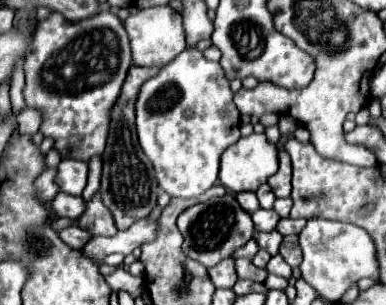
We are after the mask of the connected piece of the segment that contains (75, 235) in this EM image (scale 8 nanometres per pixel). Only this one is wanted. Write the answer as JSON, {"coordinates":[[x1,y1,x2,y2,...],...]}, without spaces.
{"coordinates":[[68,226,68,228,64,228,64,230,60,232,60,238,62,238,62,242,66,242,70,248,80,250,80,248,84,248,84,246,88,244,88,240,92,238,92,234,86,232,86,230,80,228,80,226]]}

